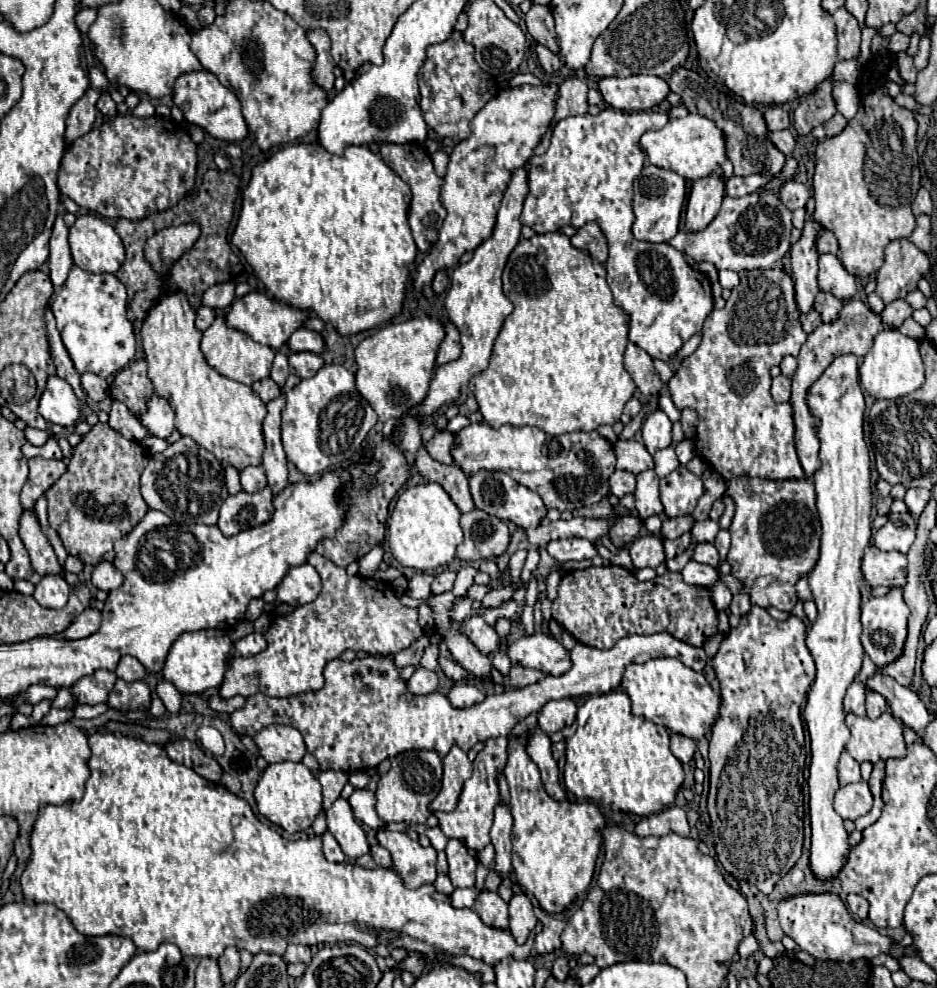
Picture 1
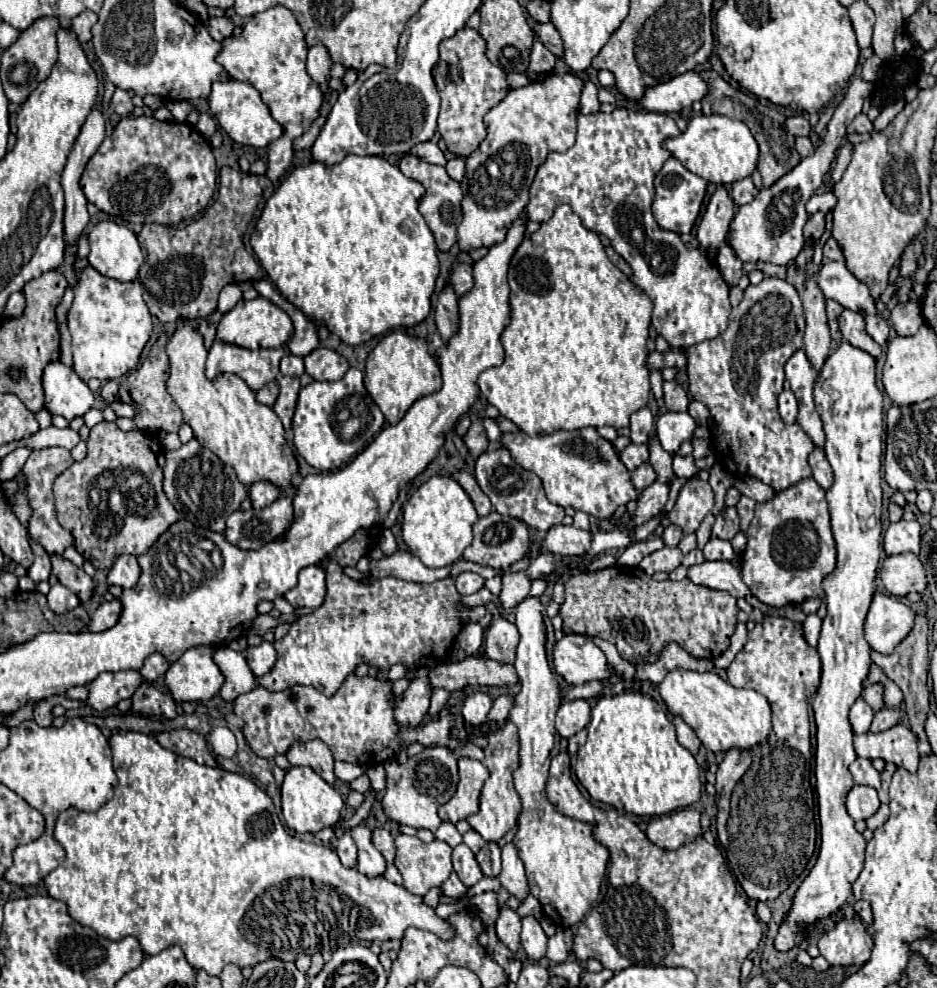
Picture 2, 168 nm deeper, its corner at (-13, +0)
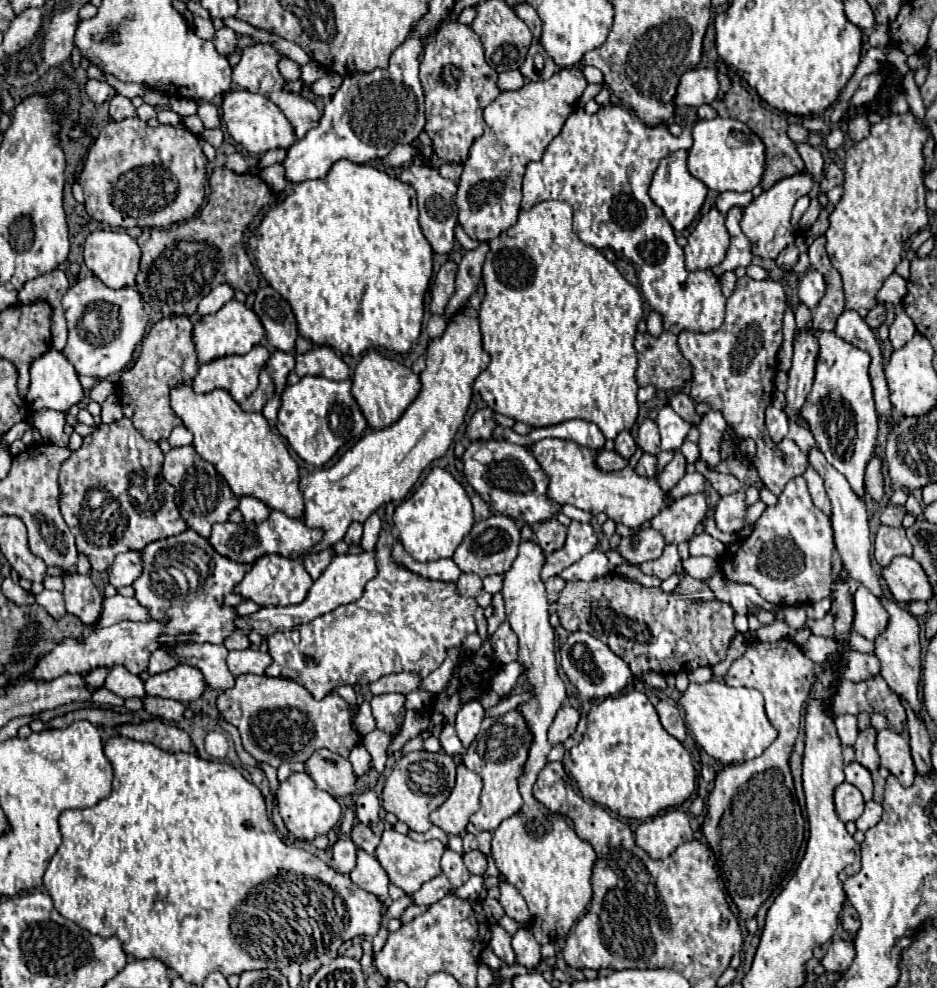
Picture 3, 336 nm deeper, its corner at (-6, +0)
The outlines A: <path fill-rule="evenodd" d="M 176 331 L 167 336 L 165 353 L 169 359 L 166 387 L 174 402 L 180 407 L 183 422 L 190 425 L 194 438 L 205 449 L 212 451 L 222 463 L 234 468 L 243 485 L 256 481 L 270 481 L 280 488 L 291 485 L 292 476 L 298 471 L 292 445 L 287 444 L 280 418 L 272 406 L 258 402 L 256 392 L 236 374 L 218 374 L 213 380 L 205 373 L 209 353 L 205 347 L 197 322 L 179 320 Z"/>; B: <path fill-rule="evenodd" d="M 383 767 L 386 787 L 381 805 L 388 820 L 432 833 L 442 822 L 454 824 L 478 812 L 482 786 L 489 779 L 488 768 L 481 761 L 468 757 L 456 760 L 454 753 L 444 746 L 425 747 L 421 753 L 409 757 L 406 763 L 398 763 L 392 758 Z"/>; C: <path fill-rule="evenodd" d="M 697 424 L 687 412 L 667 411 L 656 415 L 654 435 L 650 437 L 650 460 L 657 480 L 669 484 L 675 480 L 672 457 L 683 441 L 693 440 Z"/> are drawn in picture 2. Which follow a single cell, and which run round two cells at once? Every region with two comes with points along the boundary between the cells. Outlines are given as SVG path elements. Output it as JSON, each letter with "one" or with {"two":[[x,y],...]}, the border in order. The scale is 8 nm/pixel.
{"A":"one","B":{"two":[[457,760],[458,780],[455,791],[436,812],[442,821]]},"C":{"two":[[654,434],[659,444],[672,456]]}}

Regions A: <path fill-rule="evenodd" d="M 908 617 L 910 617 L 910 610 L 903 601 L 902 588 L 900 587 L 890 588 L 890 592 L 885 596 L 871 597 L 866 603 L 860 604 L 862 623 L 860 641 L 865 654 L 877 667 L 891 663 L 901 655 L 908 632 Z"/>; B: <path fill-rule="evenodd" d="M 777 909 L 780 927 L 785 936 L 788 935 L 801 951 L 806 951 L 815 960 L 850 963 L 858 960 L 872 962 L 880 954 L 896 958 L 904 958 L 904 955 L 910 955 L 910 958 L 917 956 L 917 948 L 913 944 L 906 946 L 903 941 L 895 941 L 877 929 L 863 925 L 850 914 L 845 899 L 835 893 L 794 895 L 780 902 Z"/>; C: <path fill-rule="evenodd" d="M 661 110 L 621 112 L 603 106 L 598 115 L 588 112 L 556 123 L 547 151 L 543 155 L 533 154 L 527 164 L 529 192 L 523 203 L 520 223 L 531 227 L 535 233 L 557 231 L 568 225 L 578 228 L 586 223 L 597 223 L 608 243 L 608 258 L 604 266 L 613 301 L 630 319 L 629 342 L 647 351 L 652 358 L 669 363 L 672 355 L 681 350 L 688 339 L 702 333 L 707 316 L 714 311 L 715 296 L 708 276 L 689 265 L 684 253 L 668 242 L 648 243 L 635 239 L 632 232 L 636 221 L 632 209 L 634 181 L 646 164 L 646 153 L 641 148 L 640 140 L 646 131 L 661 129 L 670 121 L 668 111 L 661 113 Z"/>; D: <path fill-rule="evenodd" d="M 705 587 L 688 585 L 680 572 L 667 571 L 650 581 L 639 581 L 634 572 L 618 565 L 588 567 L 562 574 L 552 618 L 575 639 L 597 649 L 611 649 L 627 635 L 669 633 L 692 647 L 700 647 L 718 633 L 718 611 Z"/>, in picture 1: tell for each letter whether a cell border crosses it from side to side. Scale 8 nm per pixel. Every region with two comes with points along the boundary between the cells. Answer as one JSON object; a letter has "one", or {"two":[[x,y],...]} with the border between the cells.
{"A":"one","B":"one","C":"one","D":"one"}

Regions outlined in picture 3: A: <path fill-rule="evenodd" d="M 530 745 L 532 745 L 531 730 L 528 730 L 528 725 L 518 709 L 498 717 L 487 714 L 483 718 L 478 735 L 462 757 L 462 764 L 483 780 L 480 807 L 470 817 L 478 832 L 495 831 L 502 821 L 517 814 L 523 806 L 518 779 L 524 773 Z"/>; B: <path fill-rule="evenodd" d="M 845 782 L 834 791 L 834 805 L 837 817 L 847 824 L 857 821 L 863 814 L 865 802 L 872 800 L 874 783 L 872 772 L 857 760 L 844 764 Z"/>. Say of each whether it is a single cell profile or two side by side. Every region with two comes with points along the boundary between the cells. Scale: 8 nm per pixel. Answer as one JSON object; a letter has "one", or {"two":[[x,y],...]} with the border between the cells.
{"A":"one","B":{"two":[[845,782],[850,782],[866,801]]}}

